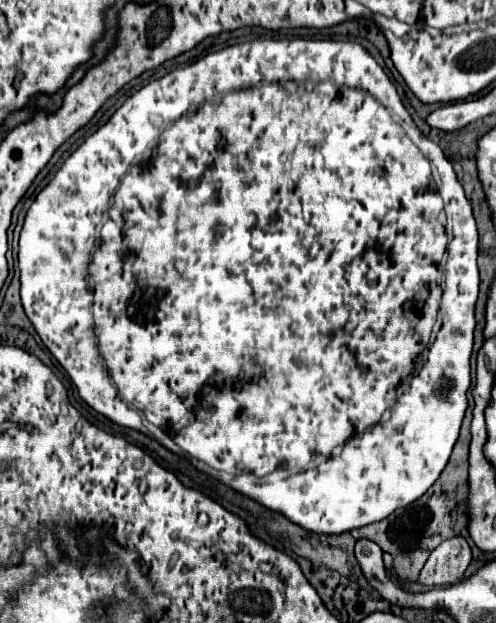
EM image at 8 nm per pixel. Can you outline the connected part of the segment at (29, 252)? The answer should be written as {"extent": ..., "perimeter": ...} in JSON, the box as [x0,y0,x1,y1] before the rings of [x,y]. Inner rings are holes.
{"extent":[17,38,479,534],"perimeter":[[[259,38],[207,54],[199,62],[173,70],[135,92],[107,124],[91,134],[65,160],[55,178],[37,194],[27,210],[19,236],[17,262],[21,272],[21,300],[27,318],[49,352],[67,370],[79,396],[93,410],[115,424],[157,438],[165,448],[179,456],[183,456],[183,452],[189,454],[188,462],[205,462],[204,473],[233,490],[243,488],[243,496],[283,514],[307,532],[343,534],[381,522],[397,508],[405,508],[421,498],[435,484],[449,460],[459,436],[467,408],[467,390],[471,386],[471,348],[475,302],[479,294],[478,242],[471,202],[465,198],[451,162],[443,156],[437,144],[427,142],[419,132],[389,76],[361,44]],[[105,208],[109,208],[109,218],[95,244],[95,228],[101,222]],[[237,376],[269,376],[269,380],[237,380]],[[137,410],[155,424],[153,434],[147,424],[143,424],[143,416]]]}

